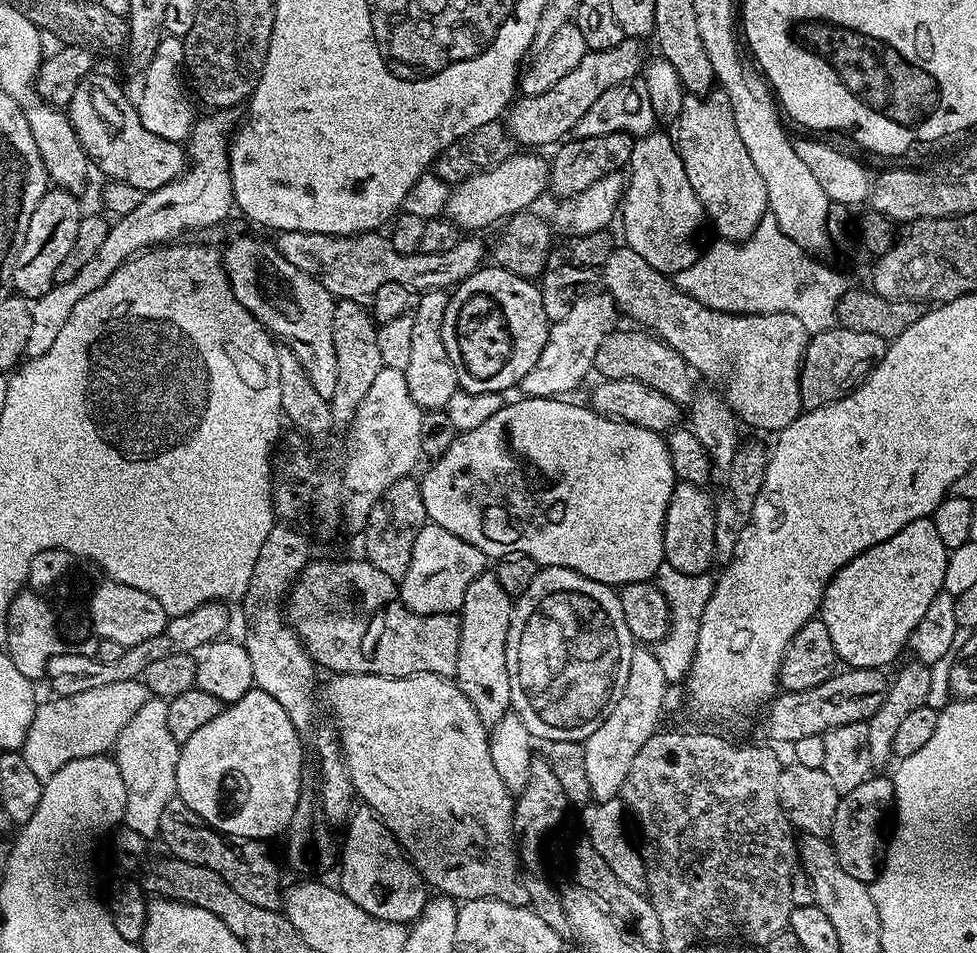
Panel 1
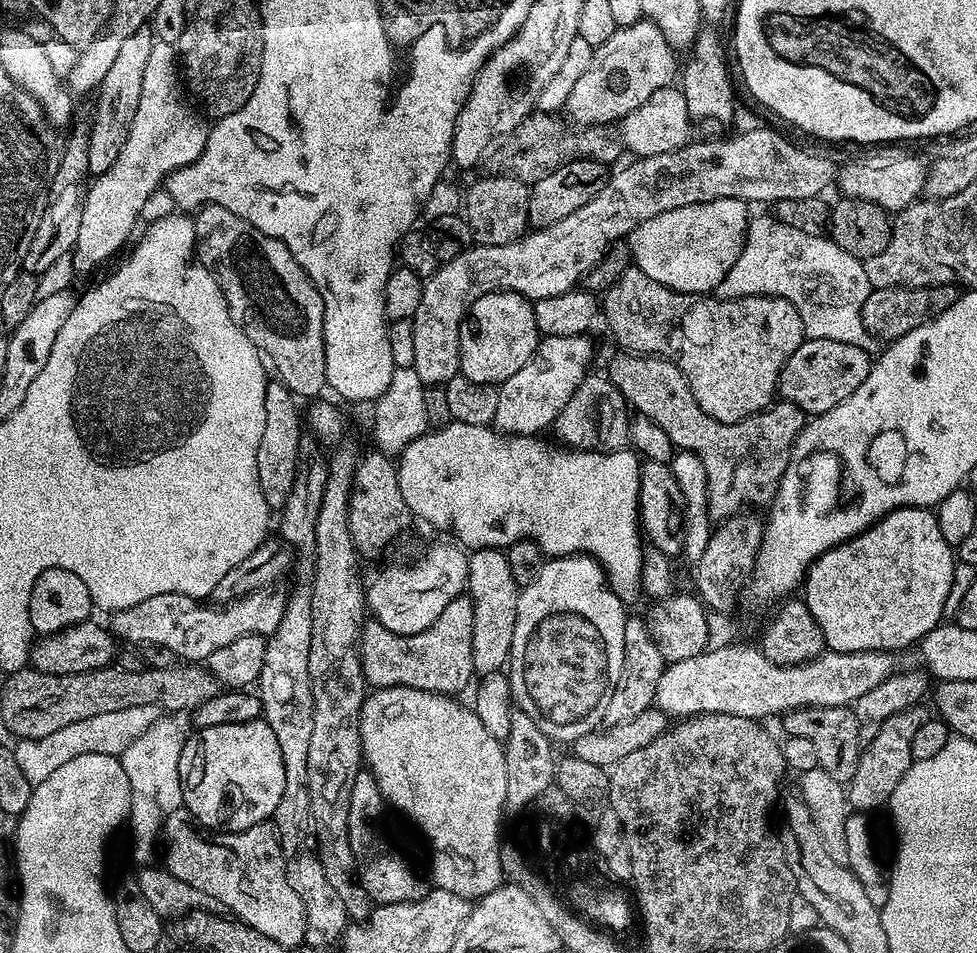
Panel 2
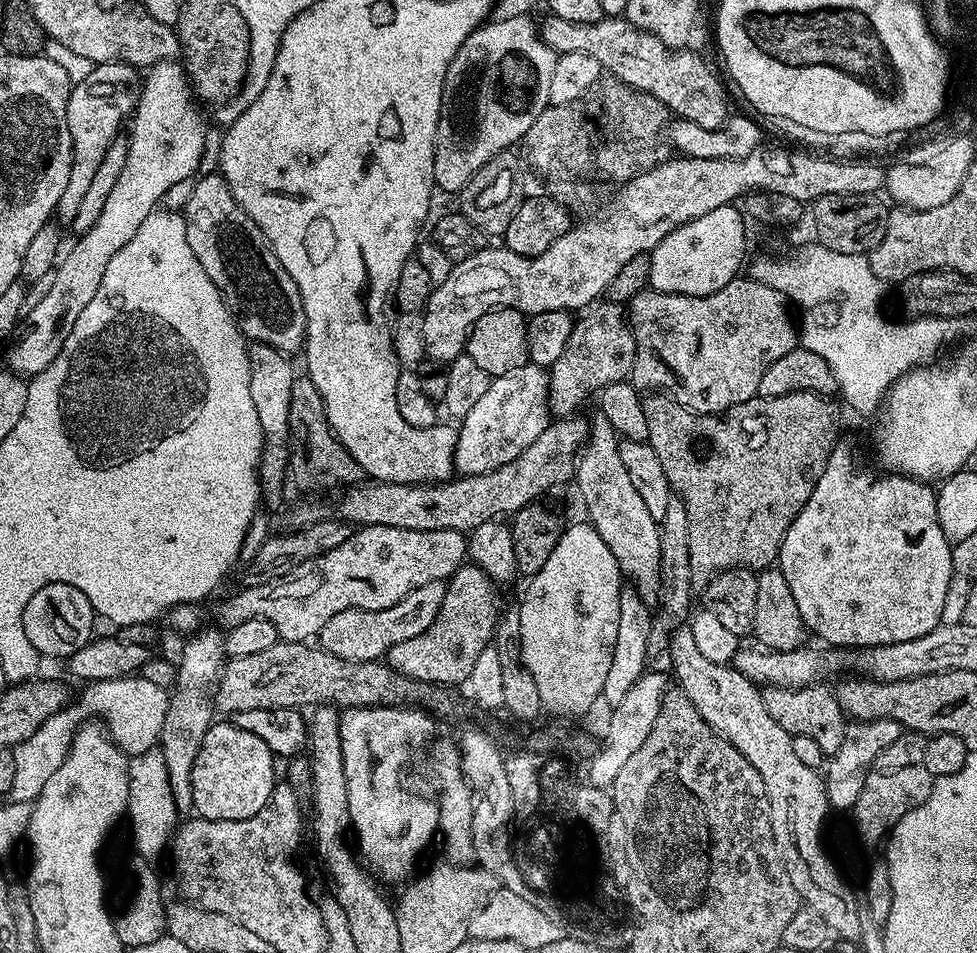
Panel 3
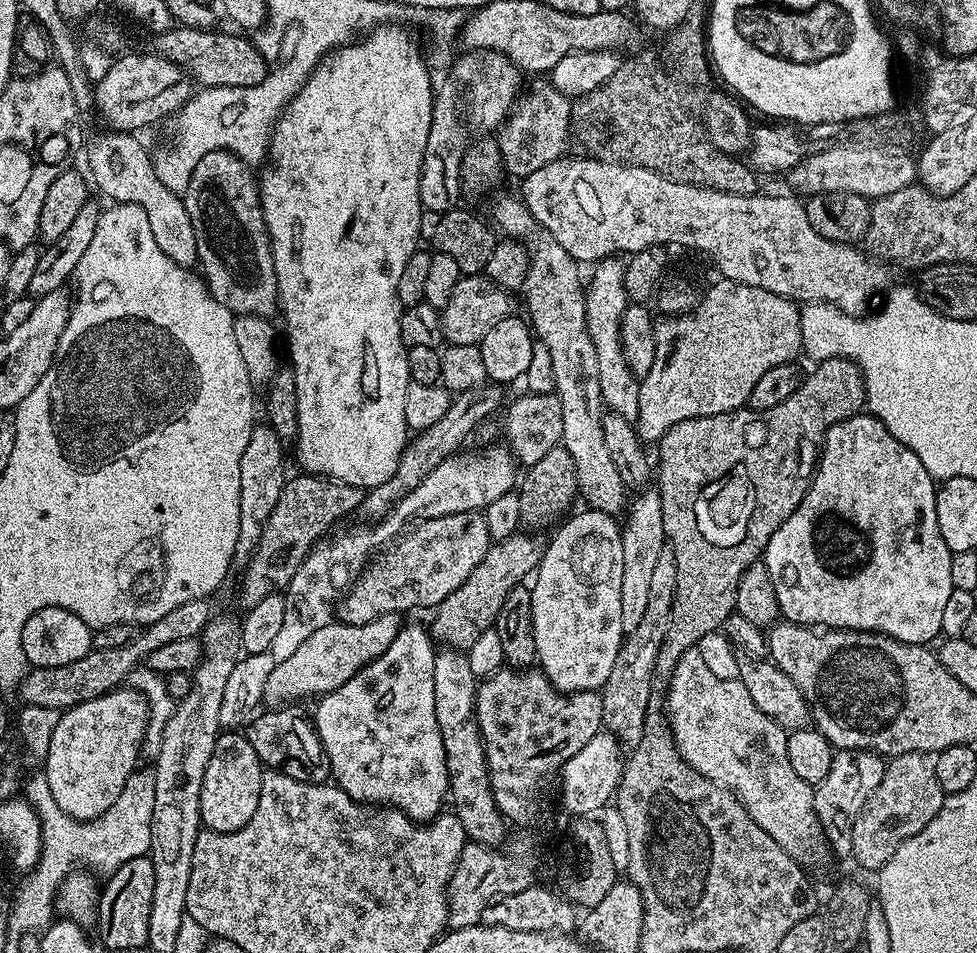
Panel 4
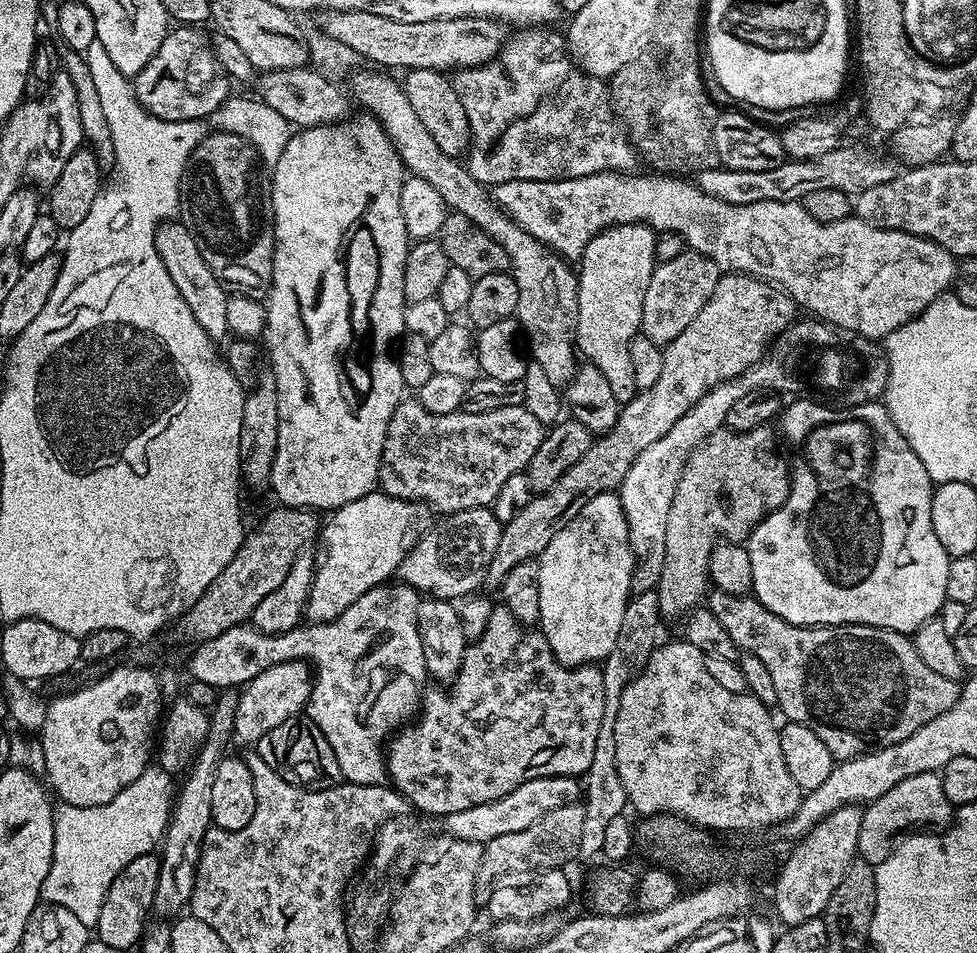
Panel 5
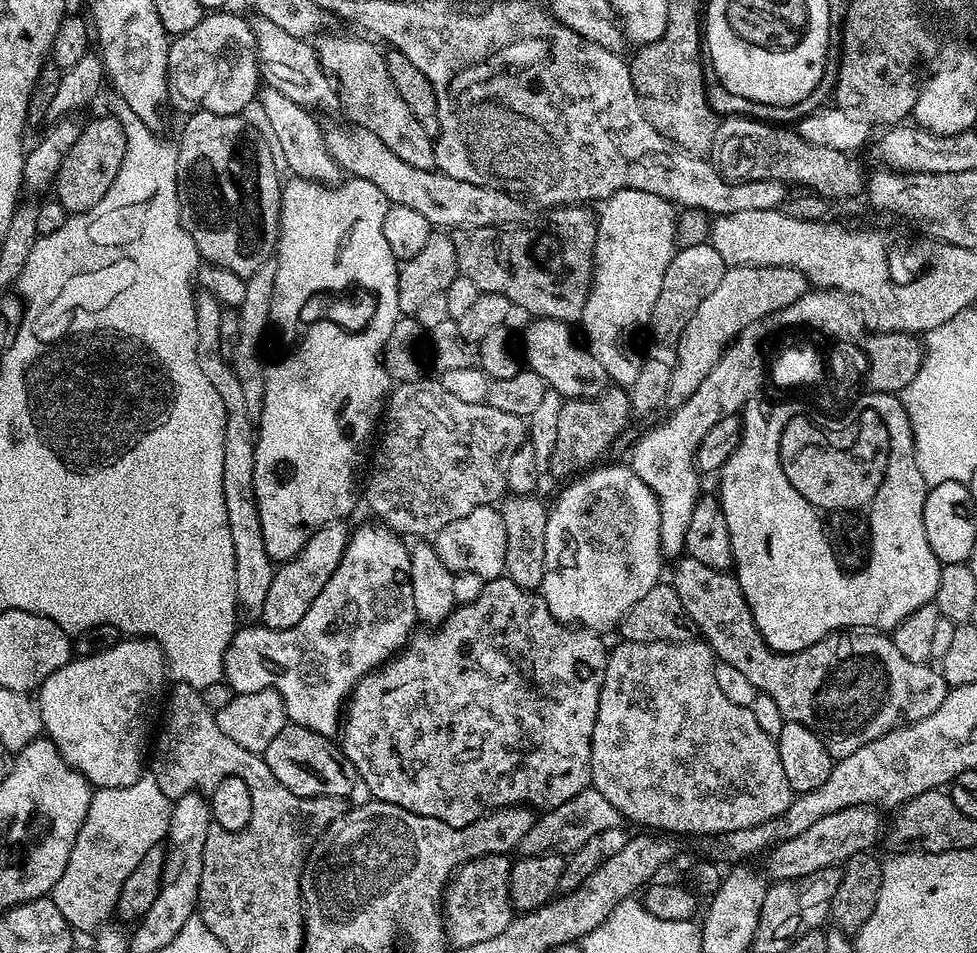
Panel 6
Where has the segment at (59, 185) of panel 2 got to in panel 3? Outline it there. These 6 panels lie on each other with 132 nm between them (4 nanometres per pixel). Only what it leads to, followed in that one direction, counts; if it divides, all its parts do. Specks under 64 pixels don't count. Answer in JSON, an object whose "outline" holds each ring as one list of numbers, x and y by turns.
{"outline":[[113,62,93,66,90,74,82,78,82,82,72,85,72,93,66,106,66,126,70,126,72,143,72,165,70,179,66,181,66,190,62,190,62,198,58,198,58,206,54,213,55,219,61,225,71,225,74,214,78,214,86,189,90,187,102,158,106,158,110,142,121,135,123,128,120,127,123,124,125,127,126,121,136,109,141,83,141,73,132,65]]}

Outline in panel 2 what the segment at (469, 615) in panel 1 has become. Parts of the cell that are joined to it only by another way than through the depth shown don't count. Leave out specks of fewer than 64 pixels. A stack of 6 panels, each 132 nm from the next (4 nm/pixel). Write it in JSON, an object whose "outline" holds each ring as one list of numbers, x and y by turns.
{"outline":[[478,548,468,556,468,587,466,595,472,599,474,606,474,673,486,677,492,672,499,672,508,663,508,655,514,642,514,622,518,618,518,598,520,585,514,582,510,574,510,562,507,551,499,548]]}

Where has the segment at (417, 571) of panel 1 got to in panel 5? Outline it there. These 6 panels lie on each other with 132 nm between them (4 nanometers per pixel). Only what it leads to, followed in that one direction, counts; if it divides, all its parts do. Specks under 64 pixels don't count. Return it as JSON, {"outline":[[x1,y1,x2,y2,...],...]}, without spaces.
{"outline":[[300,658,283,660,280,664,270,665,250,683,243,685,238,710,234,714,234,736,237,741,245,740,248,746,255,745,257,740,270,734,274,726,282,726,282,722,291,716,301,715,307,709,314,672,304,664,307,663]]}

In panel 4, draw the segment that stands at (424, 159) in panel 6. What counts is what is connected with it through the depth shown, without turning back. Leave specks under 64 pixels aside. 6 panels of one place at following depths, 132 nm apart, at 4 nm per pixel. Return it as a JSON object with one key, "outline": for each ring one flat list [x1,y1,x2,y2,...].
{"outline":[[519,195,498,197,492,204,492,220,495,231,501,237,519,240,528,254,528,273,522,289,524,304,528,307,526,319,535,339,550,352,550,362,554,364,554,395,557,405,562,410,562,447,574,458,579,495,582,500,584,496,585,502,588,503,585,505,589,509,619,517,629,503,630,492,624,487,622,474,618,474,618,466,614,466,614,458,610,458,610,450,606,450,606,440,602,438,602,418,606,409,602,402,602,386,598,386,598,358,594,354,594,342,590,338,586,322,586,288,582,280,580,284,581,265,573,256,566,254,566,250,562,250,558,242,554,242,554,234,542,227,534,218,534,214,530,214]]}

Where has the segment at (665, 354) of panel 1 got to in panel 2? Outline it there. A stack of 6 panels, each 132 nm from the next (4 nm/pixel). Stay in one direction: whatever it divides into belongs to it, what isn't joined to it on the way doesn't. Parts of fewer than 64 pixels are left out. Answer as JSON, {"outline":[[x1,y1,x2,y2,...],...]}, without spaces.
{"outline":[[621,351,619,355,608,364,606,369,608,379,614,382,614,386,618,386,618,390,639,415,650,418,658,426,662,426,662,430,666,430,673,449,685,448,688,451,685,453,691,454,702,462,702,466,706,466,708,515,713,521,721,522,729,516,743,513,751,509,748,508,751,504,771,505,776,498,782,476,786,474,792,447,796,445,796,440,806,423,806,413,802,409,787,402,773,402,765,411,748,416,737,424,718,422,710,418,710,414,702,410,702,406,698,406,682,370,670,358,663,355,641,356,635,352,625,351]]}

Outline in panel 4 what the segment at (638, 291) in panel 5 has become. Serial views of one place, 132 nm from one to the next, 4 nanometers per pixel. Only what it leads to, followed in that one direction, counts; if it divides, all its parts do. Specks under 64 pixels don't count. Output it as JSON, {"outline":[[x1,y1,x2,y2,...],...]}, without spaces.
{"outline":[[609,258,599,261,592,272,592,281,587,281,584,293,584,308,588,333,594,342,594,354,598,358,598,386,602,386,602,402,605,409,633,422,638,418,638,394,640,380,626,362,624,344,620,341,620,319,629,306,624,285,625,261]]}

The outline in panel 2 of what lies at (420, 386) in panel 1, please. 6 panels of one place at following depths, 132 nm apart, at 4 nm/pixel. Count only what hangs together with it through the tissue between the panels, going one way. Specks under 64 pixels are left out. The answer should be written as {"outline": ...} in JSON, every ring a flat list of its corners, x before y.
{"outline":[[752,128,749,132,744,132,741,136,732,136,729,140,716,140,713,144,696,144,697,142,689,142,683,148,667,152,666,154,654,154,653,156,642,156,633,159,633,164,625,166,621,172,613,171,609,175,608,181,602,186,602,190,594,198,590,198,590,202,586,202,586,206,581,206,579,210,574,210,574,214,569,214,566,218,562,218,562,222,554,222,545,228,538,228,529,231,523,238,514,241,512,244,485,244,483,246,473,246,467,248,462,254,458,254,452,260,445,260,432,273,431,277,424,280,424,289,422,290,422,302,418,302,418,310,412,315,412,325,414,326,414,362,412,369,418,374,418,378,422,378,422,382,426,386,443,386,449,384,455,376,460,375,460,325,464,323,464,318,468,314,469,308,472,307,474,301,482,298,487,292,517,292,519,296,524,296,526,299,533,302,544,298,554,298,554,294,566,294,571,292,583,281,588,275,588,271,597,264,605,252,612,247,613,244,623,241,625,238,631,237,632,231,638,227,644,220,649,220,655,216,661,216,663,212,669,212,675,208,682,206,690,206,691,204,705,204,711,200,730,200,733,202,751,202,756,204,771,205,777,200,797,200,798,198,810,198,811,196,820,196,828,187,833,187,834,181,838,176,837,165,832,165,824,156,811,156,808,152,803,152,800,148,795,148,790,141,784,136,779,136,772,128]]}

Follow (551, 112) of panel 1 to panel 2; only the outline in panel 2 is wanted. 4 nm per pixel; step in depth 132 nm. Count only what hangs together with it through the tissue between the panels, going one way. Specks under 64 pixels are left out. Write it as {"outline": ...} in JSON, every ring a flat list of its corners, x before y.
{"outline":[[642,18,625,28,617,28,606,42,602,42,602,46,593,51,590,70,586,70,586,74,578,78,574,90,570,90,570,98,566,98,563,111,568,112,567,119,576,124,616,122,638,110,654,90,669,87,677,76,677,53,673,52,670,42,666,42,662,30,658,30,652,20]]}

